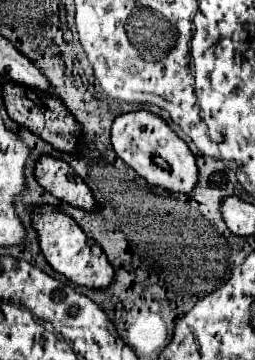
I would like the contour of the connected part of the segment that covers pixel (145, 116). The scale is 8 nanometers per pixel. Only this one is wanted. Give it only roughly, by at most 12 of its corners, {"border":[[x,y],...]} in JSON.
{"border":[[120,113],[116,155],[150,185],[190,193],[194,155],[160,115]]}

